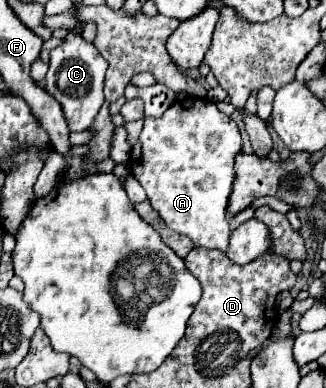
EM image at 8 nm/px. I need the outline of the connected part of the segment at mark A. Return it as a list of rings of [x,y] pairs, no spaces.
[[[186,97],[168,107],[162,117],[144,119],[144,129],[140,133],[140,139],[130,151],[128,165],[132,175],[146,189],[148,201],[172,231],[188,235],[196,247],[226,251],[232,235],[228,197],[232,193],[232,179],[236,179],[234,159],[240,151],[242,151],[242,137],[236,121],[220,113],[210,99]]]

